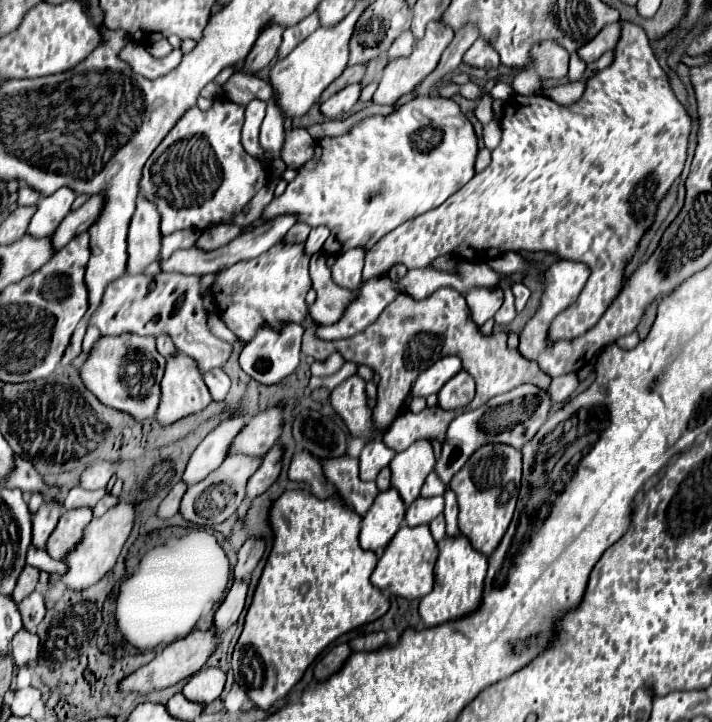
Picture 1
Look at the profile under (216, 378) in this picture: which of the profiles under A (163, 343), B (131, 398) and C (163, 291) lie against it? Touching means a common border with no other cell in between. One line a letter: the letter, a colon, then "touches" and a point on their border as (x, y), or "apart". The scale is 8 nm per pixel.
A: apart
B: apart
C: touches (212, 369)

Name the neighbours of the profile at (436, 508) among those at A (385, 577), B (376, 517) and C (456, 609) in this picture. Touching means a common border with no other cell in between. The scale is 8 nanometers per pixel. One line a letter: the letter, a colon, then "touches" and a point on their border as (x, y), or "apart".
A: touches (416, 526)
B: touches (404, 515)
C: touches (439, 514)

